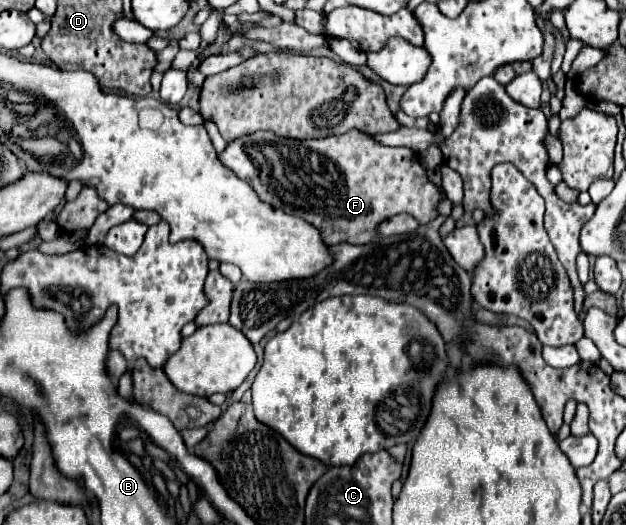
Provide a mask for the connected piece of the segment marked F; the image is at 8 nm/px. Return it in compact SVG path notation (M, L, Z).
M258 130L228 142L218 158L240 180L246 180L264 202L304 218L318 228L326 246L342 242L366 244L376 236L376 226L382 220L400 212L412 214L420 224L432 222L438 216L438 204L446 198L444 190L426 176L426 170L420 166L414 150L382 146L380 142L374 142L370 134L366 136L366 132L360 130L348 130L346 134L322 140L280 140L272 132Z

